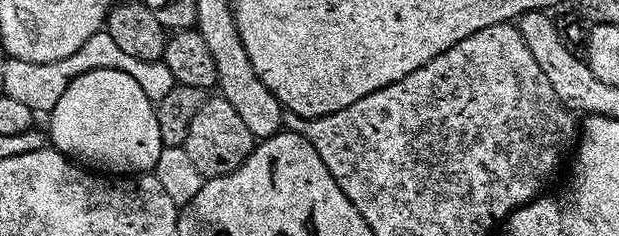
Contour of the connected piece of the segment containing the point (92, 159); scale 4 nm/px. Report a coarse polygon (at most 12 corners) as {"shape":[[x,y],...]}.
{"shape":[[124,71],[80,75],[48,141],[102,175],[150,175],[158,110]]}

